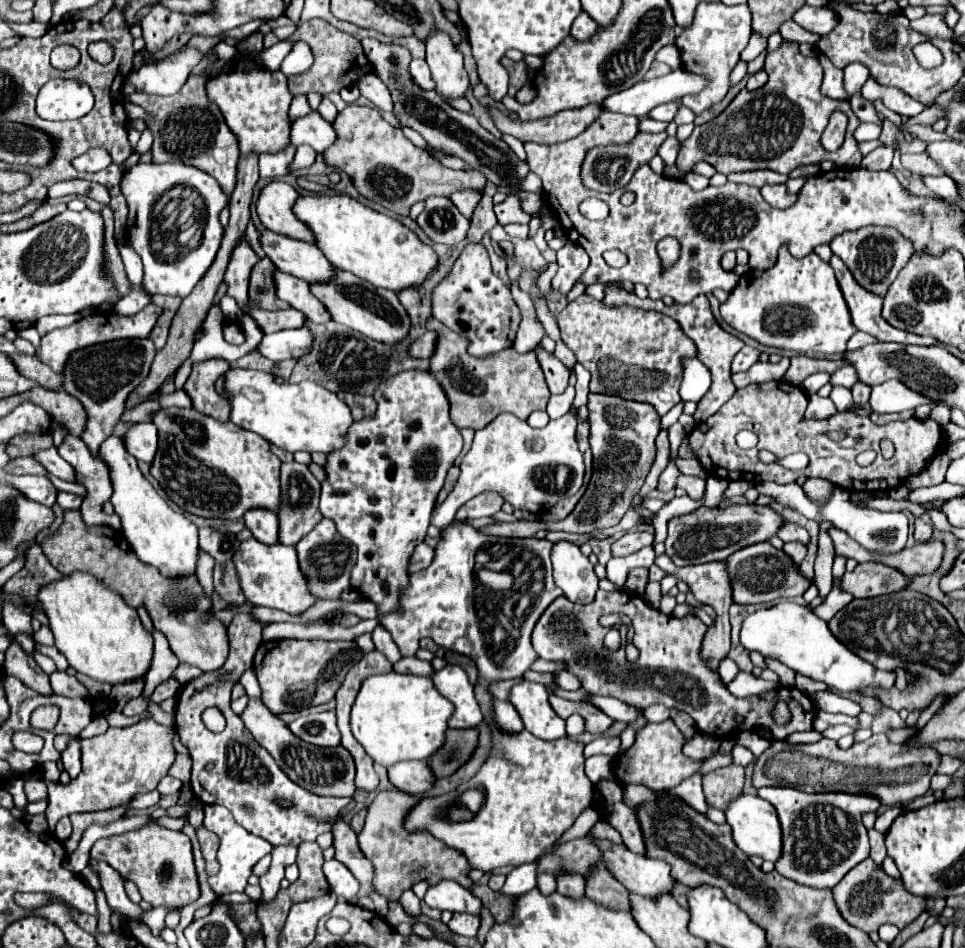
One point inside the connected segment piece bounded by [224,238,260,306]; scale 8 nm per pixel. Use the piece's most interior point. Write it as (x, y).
(243, 257)

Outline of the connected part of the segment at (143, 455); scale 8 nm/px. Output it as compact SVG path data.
M140 422L124 434L124 444L128 454L132 454L136 460L152 464L158 448L158 430L152 422Z

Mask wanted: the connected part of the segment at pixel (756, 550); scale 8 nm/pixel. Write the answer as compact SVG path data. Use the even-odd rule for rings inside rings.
M760 542L746 546L732 556L724 560L730 584L732 584L732 598L736 604L742 606L758 606L758 604L768 604L778 598L792 598L792 596L802 596L808 590L808 580L804 580L798 574L798 568L794 562L782 552L776 550L770 542Z

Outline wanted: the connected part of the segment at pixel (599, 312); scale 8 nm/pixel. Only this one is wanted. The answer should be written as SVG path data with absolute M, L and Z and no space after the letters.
M578 296L558 314L558 326L562 342L592 374L590 392L648 402L660 416L680 402L682 360L694 358L696 346L680 332L680 326L672 318L632 306L606 308L590 296Z

